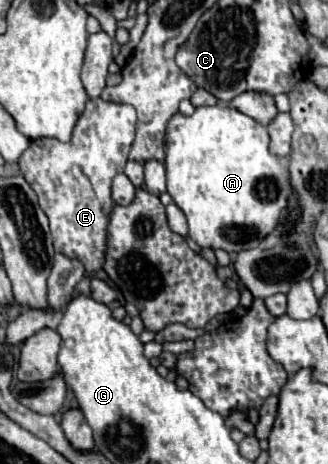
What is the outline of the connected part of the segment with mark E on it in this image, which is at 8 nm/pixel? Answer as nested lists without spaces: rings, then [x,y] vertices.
[[[100,97],[90,99],[86,103],[86,109],[80,117],[80,121],[74,127],[74,135],[68,143],[56,141],[56,139],[36,139],[32,145],[24,151],[18,165],[22,167],[24,179],[30,183],[30,187],[38,195],[38,203],[42,211],[50,219],[50,231],[54,239],[54,249],[58,253],[64,253],[70,259],[78,259],[86,275],[94,275],[102,269],[108,249],[108,219],[110,211],[114,207],[114,201],[110,197],[112,179],[116,173],[124,171],[124,165],[128,161],[130,145],[134,141],[134,123],[136,123],[136,111],[130,105],[120,103],[106,103]]]

